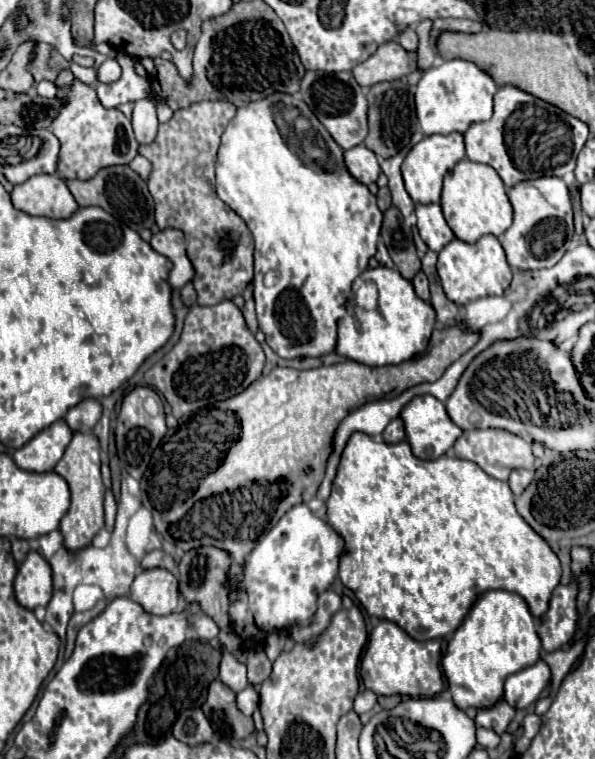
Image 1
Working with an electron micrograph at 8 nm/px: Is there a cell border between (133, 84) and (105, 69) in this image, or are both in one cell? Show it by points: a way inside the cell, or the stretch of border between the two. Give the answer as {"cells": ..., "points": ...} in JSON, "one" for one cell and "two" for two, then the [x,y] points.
{"cells":"two","points":[[99,81],[103,83],[110,83],[116,82],[116,80],[120,79],[122,68],[116,59]]}

